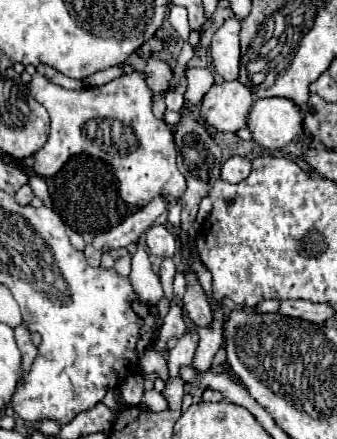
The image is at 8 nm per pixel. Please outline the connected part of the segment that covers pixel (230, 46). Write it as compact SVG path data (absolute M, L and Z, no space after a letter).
M229 18L211 40L211 64L223 80L237 80L239 74L239 30L241 20Z

